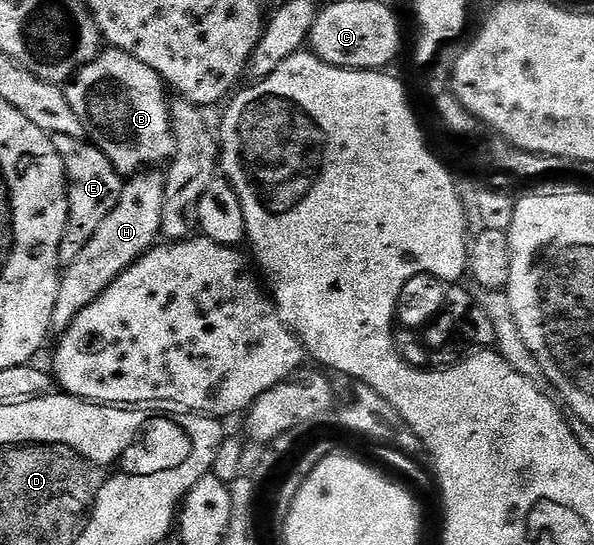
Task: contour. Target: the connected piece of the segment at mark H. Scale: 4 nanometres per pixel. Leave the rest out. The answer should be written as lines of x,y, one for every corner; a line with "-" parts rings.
146,170
130,176
124,181
119,202
99,230
95,230
95,238
87,242
75,262
64,265
59,282
59,298
55,298
55,314
52,331
60,334
66,332
74,318
81,313
123,270
127,270
145,252
158,243
163,222
163,194
165,193
165,172

